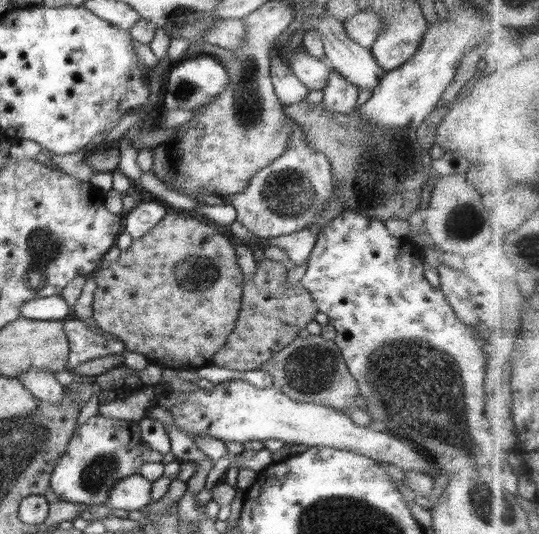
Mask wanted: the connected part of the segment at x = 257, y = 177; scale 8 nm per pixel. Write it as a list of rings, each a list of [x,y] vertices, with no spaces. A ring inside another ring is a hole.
[[[292,123],[290,145],[274,163],[254,173],[246,191],[223,198],[226,205],[234,207],[237,213],[236,222],[248,227],[258,237],[278,237],[290,235],[302,228],[309,228],[316,215],[322,211],[324,201],[330,199],[334,191],[334,178],[331,163],[326,155],[314,151],[304,141],[304,131],[298,123]]]

